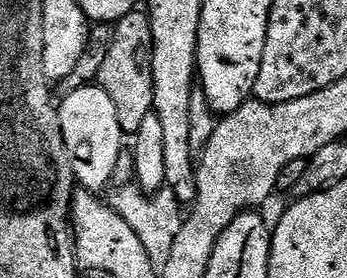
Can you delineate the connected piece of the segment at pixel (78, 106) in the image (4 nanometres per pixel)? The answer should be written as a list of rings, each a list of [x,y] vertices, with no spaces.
[[[92,85],[77,89],[77,93],[62,96],[58,109],[61,133],[65,137],[76,184],[84,191],[102,192],[102,187],[115,175],[115,166],[119,163],[119,154],[125,142],[113,100],[109,93],[105,93],[105,89]]]

